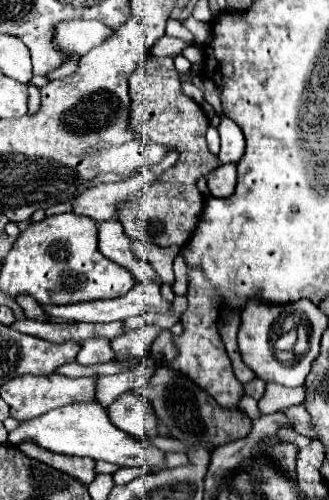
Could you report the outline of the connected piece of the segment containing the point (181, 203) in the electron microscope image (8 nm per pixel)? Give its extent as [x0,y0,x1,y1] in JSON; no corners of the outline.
[117,55,219,247]

